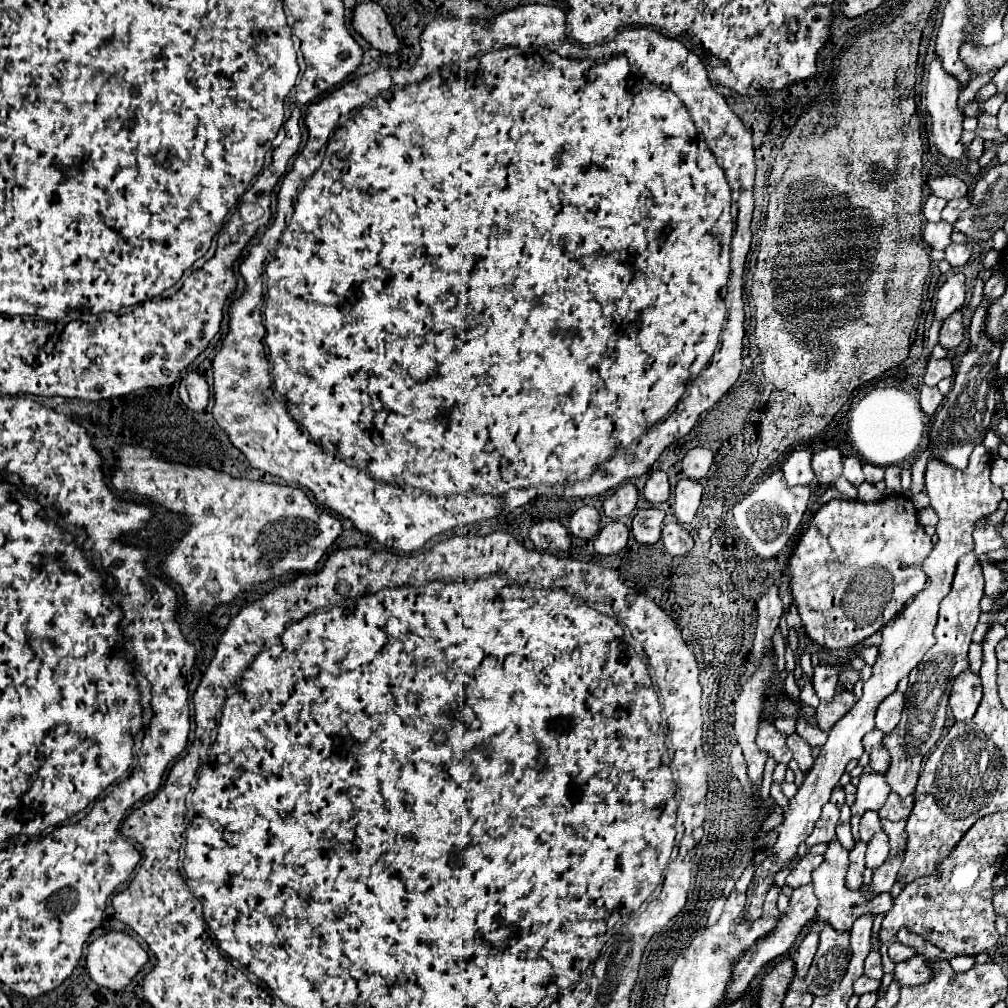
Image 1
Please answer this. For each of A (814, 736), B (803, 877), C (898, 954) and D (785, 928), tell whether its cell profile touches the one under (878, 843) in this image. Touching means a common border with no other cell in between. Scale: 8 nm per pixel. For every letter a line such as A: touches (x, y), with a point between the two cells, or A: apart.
A: apart
B: apart
C: apart
D: apart

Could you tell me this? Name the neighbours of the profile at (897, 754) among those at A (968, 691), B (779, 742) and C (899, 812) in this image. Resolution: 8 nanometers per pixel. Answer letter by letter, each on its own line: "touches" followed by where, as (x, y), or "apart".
A: touches (953, 685)
B: apart
C: touches (902, 797)

